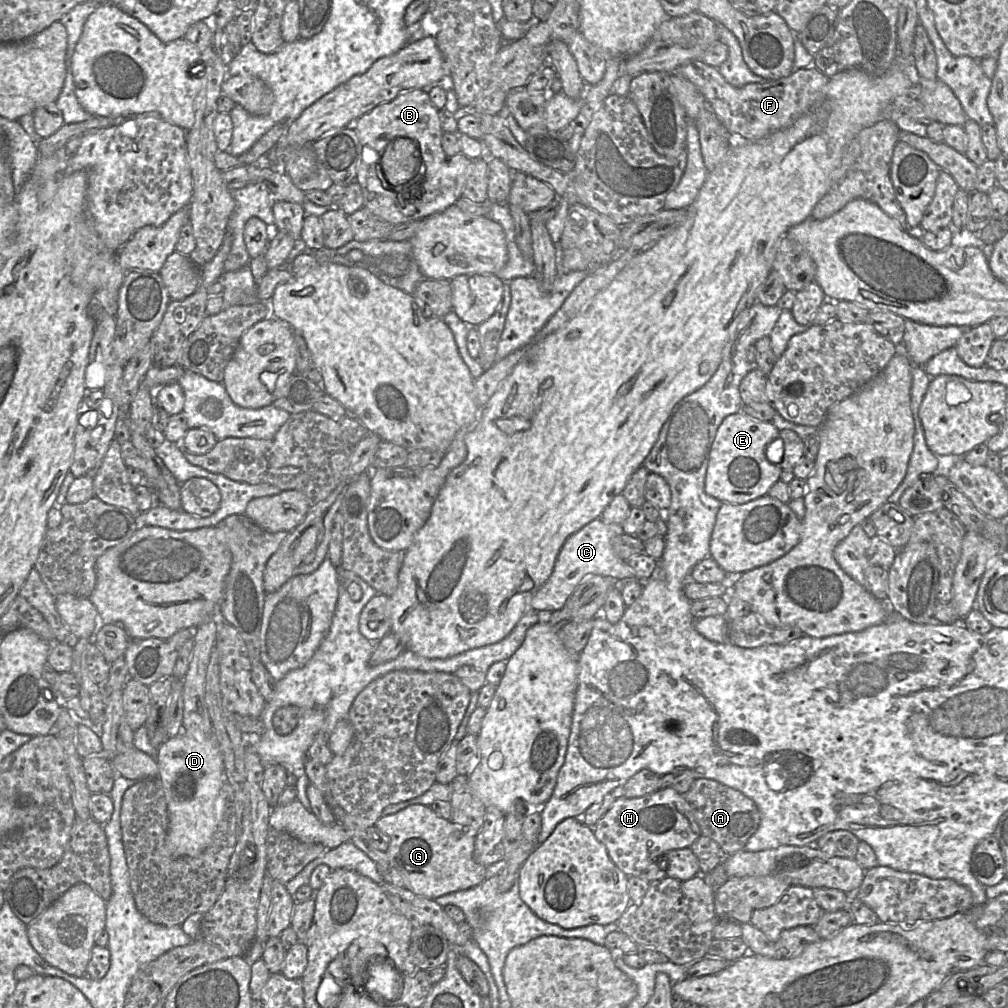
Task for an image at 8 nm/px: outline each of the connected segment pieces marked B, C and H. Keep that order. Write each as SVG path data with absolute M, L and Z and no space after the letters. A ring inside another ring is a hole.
M413 89L407 92L403 92L401 94L399 94L396 98L394 98L392 101L387 102L387 103L383 103L380 104L378 106L376 106L374 109L372 109L370 112L362 115L360 118L358 118L354 124L352 125L358 140L360 142L360 152L361 152L361 159L360 159L360 163L358 165L358 170L357 170L357 176L355 181L360 185L361 189L362 189L362 193L363 193L363 197L364 197L364 207L368 208L371 212L373 212L375 215L381 217L382 219L390 222L391 224L393 224L394 226L398 226L401 224L405 224L408 223L410 221L413 220L423 220L425 218L428 218L429 216L435 214L435 213L439 213L442 212L443 210L445 210L446 208L448 208L449 206L453 205L456 203L456 201L458 201L461 198L462 192L463 192L463 188L465 186L465 182L467 180L467 177L470 174L471 171L471 166L473 164L473 161L471 161L470 159L468 159L466 156L464 156L461 153L458 153L455 156L446 156L445 153L442 150L441 147L441 135L443 133L442 131L442 127L441 127L441 112L439 110L437 110L434 105L431 103L428 92L425 90L421 90L421 89ZM397 137L407 137L411 140L414 141L415 145L417 146L420 155L421 155L421 160L422 160L422 165L424 165L425 167L425 173L424 175L421 177L420 179L420 183L418 183L418 185L415 185L417 183L417 180L412 181L412 179L409 181L411 183L411 190L405 194L403 196L400 196L400 198L408 198L409 199L409 204L408 207L403 208L402 205L397 205L396 201L397 198L399 199L399 197L397 197L396 193L395 193L395 188L393 188L385 179L384 175L383 175L383 171L382 171L382 166L381 166L381 159L384 153L384 150L386 148L386 146L395 138Z
M599 518L571 535L560 550L549 579L532 597L530 607L542 614L562 609L578 584L590 575L606 576L619 584L635 578L627 562L613 550L611 540L617 533L624 533L622 526L611 526Z
M672 786L658 789L646 796L622 796L615 799L593 827L593 831L596 838L605 845L610 859L623 873L648 882L652 881L651 870L666 870L667 852L690 848L701 836L690 804Z

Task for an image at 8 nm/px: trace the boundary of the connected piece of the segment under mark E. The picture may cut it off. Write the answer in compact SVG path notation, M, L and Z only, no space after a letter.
M739 411L726 416L717 428L712 442L708 467L705 475L705 492L722 503L744 504L768 494L770 488L780 479L782 469L768 461L765 450L770 442L780 436L772 421L762 421Z

